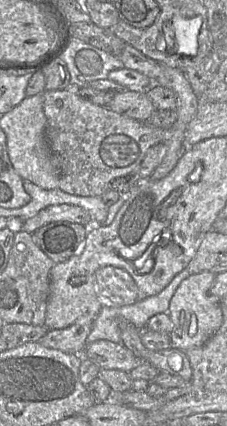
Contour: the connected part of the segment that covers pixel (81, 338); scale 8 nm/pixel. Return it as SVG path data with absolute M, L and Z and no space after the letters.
M74 323L63 329L48 330L39 342L47 348L81 354L88 344L91 329L92 324Z

